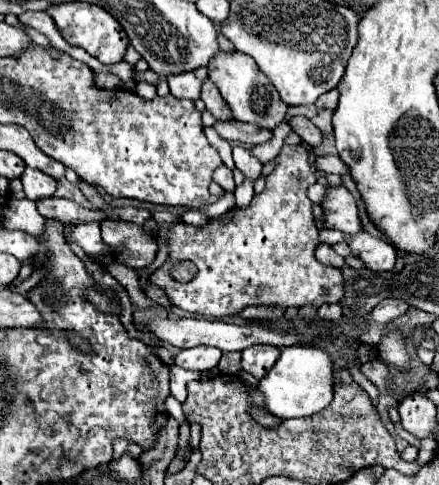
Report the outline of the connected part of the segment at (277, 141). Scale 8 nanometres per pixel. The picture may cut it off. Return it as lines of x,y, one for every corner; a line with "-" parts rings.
283,122
283,126
279,126
279,128
273,132
273,138
271,138
269,142
265,142
265,144
253,146
253,148
251,148
251,154
253,154
261,164
267,164
269,160
273,160
273,158
279,154
281,146
285,144
285,138
287,138
291,132
293,132
291,126
289,126
287,122

